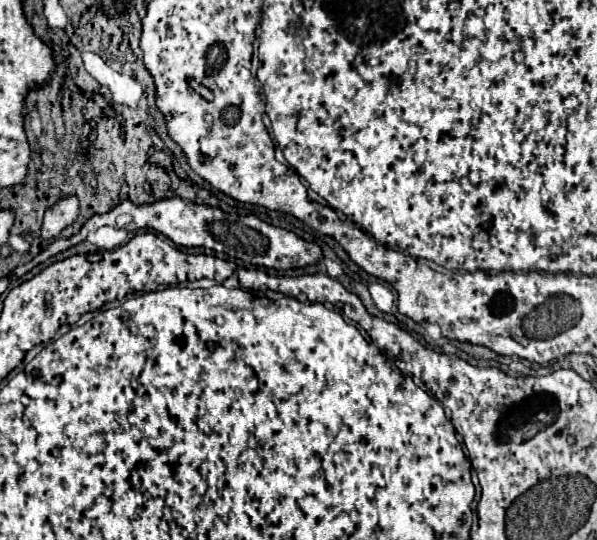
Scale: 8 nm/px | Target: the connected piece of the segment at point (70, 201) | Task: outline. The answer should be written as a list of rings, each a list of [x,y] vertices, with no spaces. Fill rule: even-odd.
[[[74,194],[56,200],[44,214],[44,224],[41,227],[42,238],[56,238],[66,226],[70,226],[76,220],[78,212],[80,212],[80,202]]]

